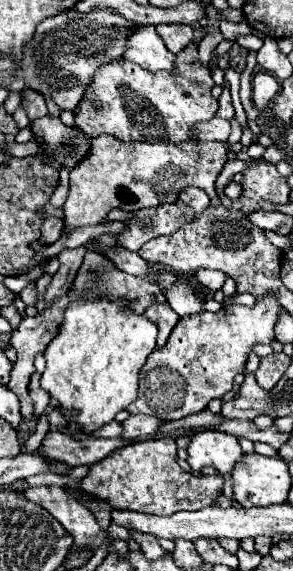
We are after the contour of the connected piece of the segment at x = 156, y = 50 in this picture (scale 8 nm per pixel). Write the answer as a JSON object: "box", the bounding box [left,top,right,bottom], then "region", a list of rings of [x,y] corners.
{"box":[124,26,176,72],"region":[[[154,26],[136,28],[132,36],[128,38],[124,60],[130,60],[138,64],[140,68],[146,68],[148,72],[176,72],[174,60],[176,56],[164,48],[164,42],[160,36],[156,36]]]}

